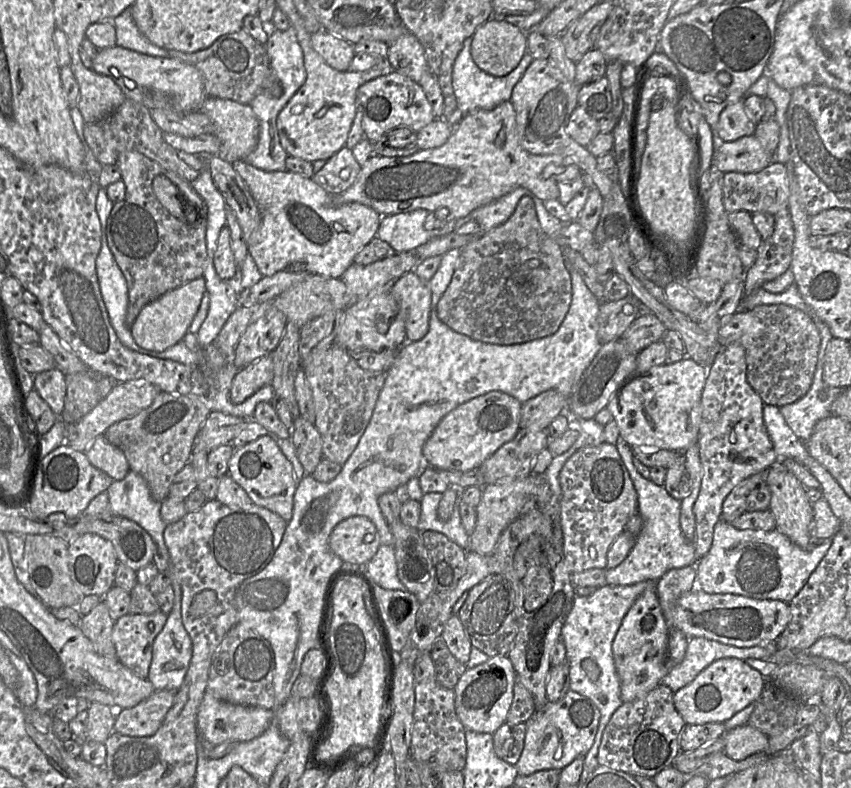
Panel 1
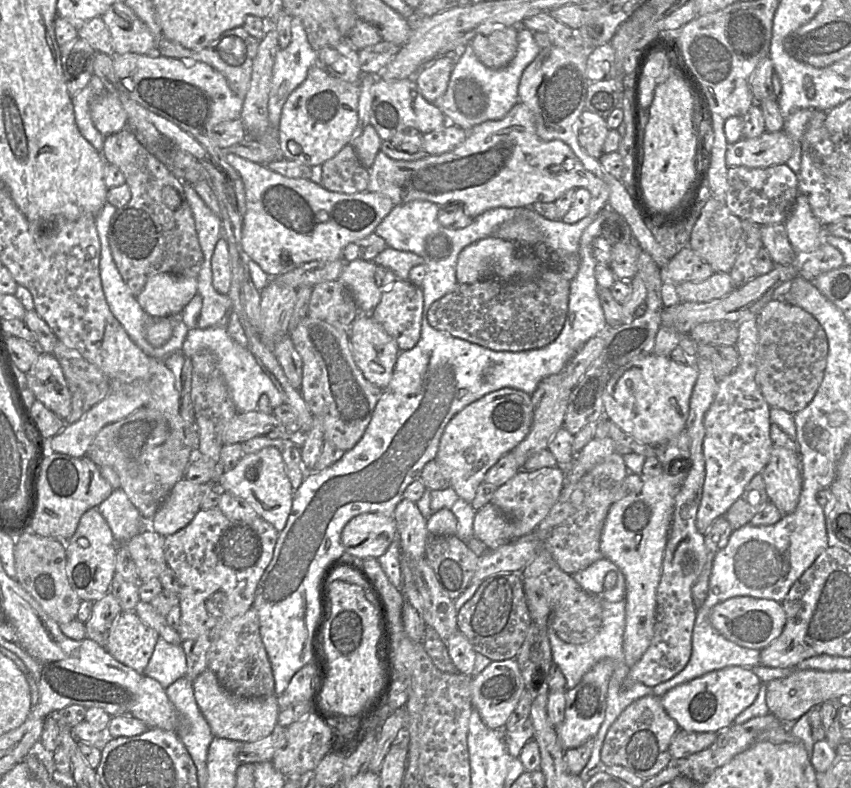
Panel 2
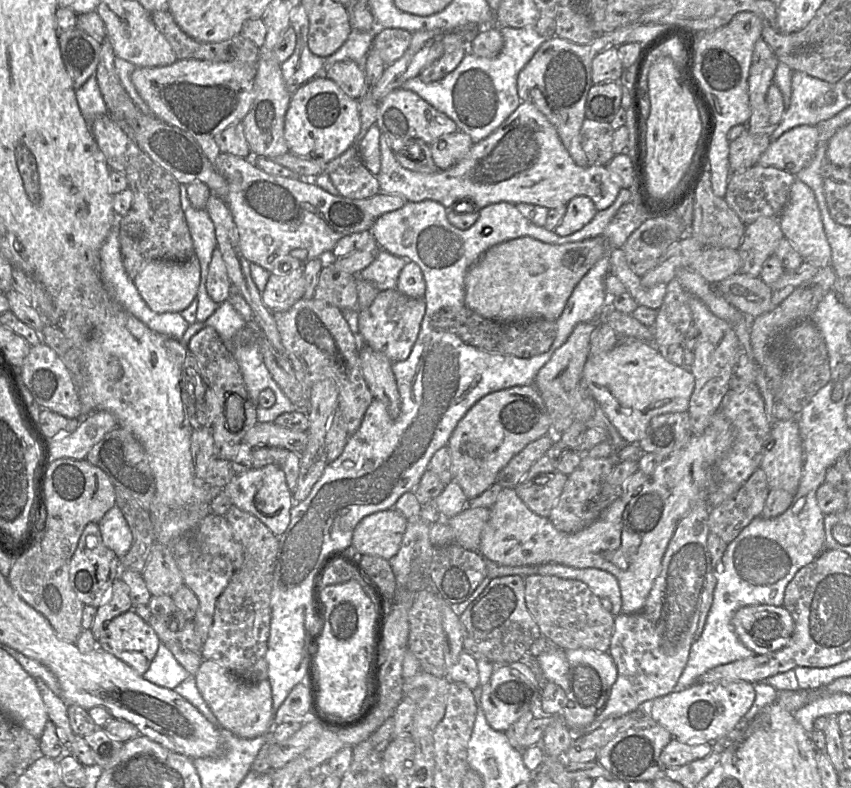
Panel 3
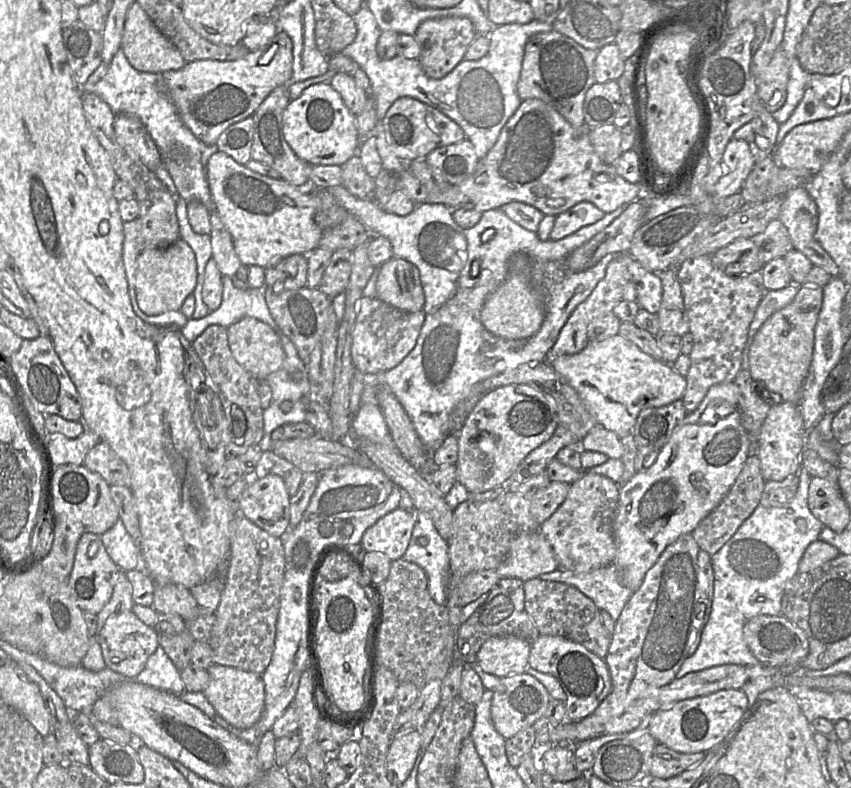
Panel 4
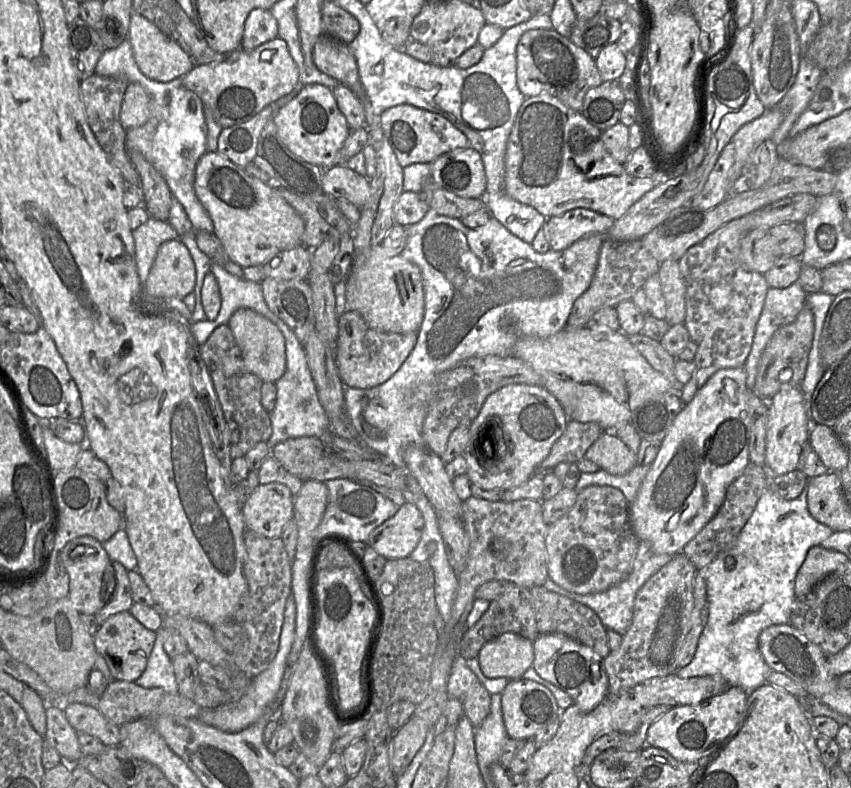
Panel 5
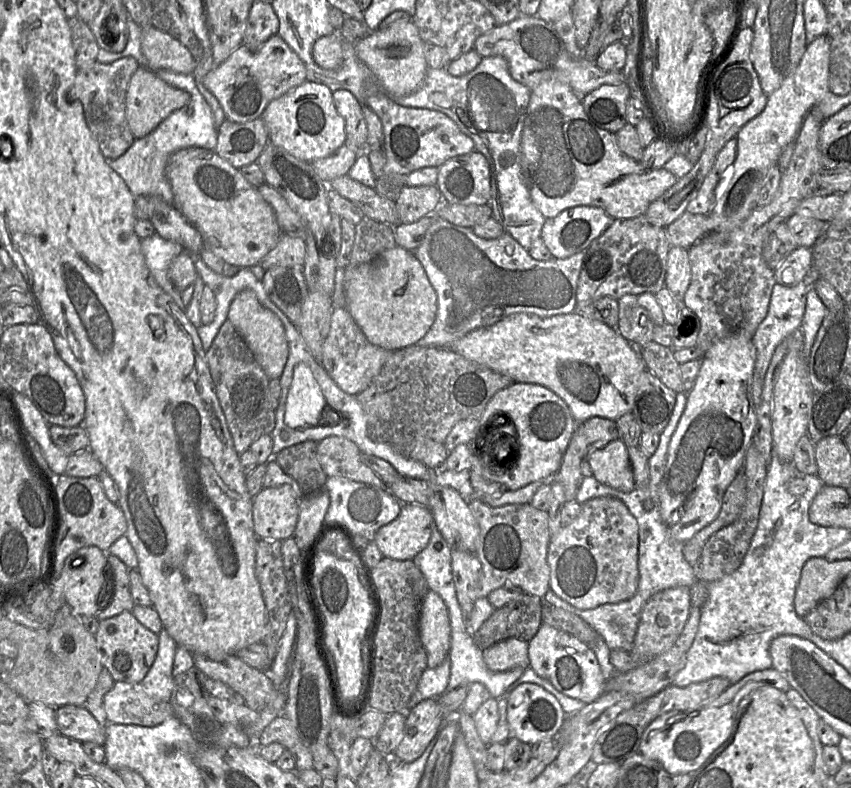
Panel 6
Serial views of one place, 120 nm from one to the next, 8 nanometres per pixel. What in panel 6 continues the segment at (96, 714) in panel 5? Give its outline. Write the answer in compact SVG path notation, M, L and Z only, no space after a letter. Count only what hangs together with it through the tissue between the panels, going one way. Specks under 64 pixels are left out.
M64 705L55 708L58 732L81 743L104 745L106 728L102 727L85 705Z

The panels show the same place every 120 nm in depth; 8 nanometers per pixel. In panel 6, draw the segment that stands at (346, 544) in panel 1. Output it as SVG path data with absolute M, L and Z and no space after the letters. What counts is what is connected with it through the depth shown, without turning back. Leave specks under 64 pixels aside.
M402 504L398 517L378 529L374 542L384 557L413 560L427 547L435 526L427 506Z

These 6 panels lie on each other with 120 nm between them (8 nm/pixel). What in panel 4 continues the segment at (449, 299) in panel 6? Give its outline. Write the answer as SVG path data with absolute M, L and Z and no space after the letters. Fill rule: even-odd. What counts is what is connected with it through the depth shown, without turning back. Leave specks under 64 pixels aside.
M334 186L327 188L327 190L333 195L333 197L337 200L337 202L345 208L349 213L353 214L354 217L356 217L358 220L361 221L361 223L366 227L368 232L373 235L373 236L382 236L387 238L391 245L392 245L392 250L393 250L393 255L394 257L404 259L410 263L412 263L414 266L417 267L420 273L420 281L421 281L421 286L423 288L423 293L424 293L424 308L423 311L425 313L425 320L422 326L422 329L420 331L420 335L417 339L415 347L410 351L410 353L403 359L403 361L397 365L396 367L385 371L381 373L377 373L368 377L364 377L364 389L363 393L361 396L361 406L356 415L353 417L352 423L351 423L351 434L356 438L356 439L361 439L361 440L368 440L371 441L375 444L380 444L380 445L385 445L391 448L394 448L394 442L392 439L392 436L389 432L388 426L386 424L386 421L384 419L384 416L378 406L377 403L377 398L376 398L376 393L379 387L385 386L387 387L397 398L397 400L400 402L404 410L406 411L409 419L411 420L414 430L416 431L418 437L420 438L421 442L425 446L425 448L428 450L428 452L432 453L434 452L445 440L445 438L449 435L448 433L448 422L450 419L450 415L455 409L455 407L460 403L462 400L464 400L469 393L471 392L473 386L487 378L490 378L492 376L495 376L499 373L502 373L508 369L513 369L518 367L521 364L526 364L526 363L539 363L545 361L549 351L551 348L554 346L556 343L559 333L562 329L562 327L565 325L566 321L568 320L569 316L571 313L574 311L574 309L584 300L587 299L587 297L591 294L591 292L594 290L598 282L605 276L606 273L606 268L608 264L615 258L617 257L617 254L626 254L626 253L609 253L605 255L596 265L593 267L580 271L580 272L571 272L566 274L564 271L564 259L567 257L568 254L570 254L573 250L576 248L580 247L587 241L589 241L592 237L594 237L596 234L598 234L600 231L602 231L605 227L607 227L614 219L616 219L618 216L620 216L624 210L627 208L628 204L623 204L616 210L614 210L611 213L606 213L602 219L599 221L580 228L576 232L574 232L571 235L568 235L565 238L559 239L559 240L541 240L537 236L535 232L529 231L516 222L514 222L512 219L510 219L500 208L496 209L491 209L482 212L482 216L479 220L479 222L472 228L462 228L460 227L452 217L452 209L448 208L447 206L439 203L423 203L423 204L418 204L416 208L408 215L406 216L398 216L392 213L385 212L376 202L373 200L364 200L357 198L356 196L352 195L349 193L343 186ZM488 228L493 228L495 230L495 234L493 237L486 241L482 242L482 234L485 232ZM518 253L523 253L525 254L529 259L530 259L530 278L534 285L541 291L543 295L543 300L544 300L544 307L545 307L545 316L543 323L537 333L535 333L533 336L527 339L526 344L518 350L508 350L508 349L502 349L497 346L495 346L495 340L496 335L493 335L490 333L482 324L481 319L480 319L480 313L481 309L488 298L488 296L504 281L504 279L507 276L508 270L509 270L509 265L510 265L510 260L512 259L513 256L515 256Z

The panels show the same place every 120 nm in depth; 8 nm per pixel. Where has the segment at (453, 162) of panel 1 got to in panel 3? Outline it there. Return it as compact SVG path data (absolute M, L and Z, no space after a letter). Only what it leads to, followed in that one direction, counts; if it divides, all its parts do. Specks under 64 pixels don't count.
M521 102L496 130L485 139L473 143L466 156L447 170L425 174L405 169L396 160L395 153L383 134L379 137L379 146L381 167L376 177L380 192L401 196L407 202L433 200L450 209L456 202L467 199L473 202L477 209L498 202L528 203L553 209L567 205L576 196L584 195L590 197L596 209L601 211L613 204L621 190L620 183L606 165L589 164L585 167L577 165L562 143L555 127L531 102Z

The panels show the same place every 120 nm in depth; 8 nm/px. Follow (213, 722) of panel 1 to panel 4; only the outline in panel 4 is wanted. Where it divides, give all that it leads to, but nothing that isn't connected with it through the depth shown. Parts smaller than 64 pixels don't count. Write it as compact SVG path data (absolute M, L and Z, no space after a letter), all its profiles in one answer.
M212 664L207 672L209 683L202 693L217 715L239 729L247 729L256 724L262 715L265 702L265 687L261 675L219 664Z

